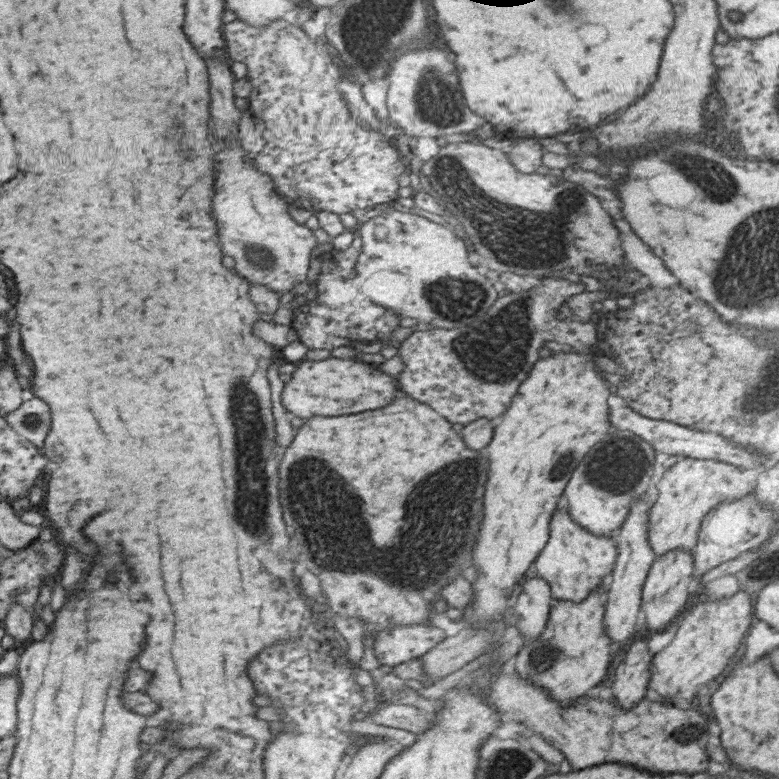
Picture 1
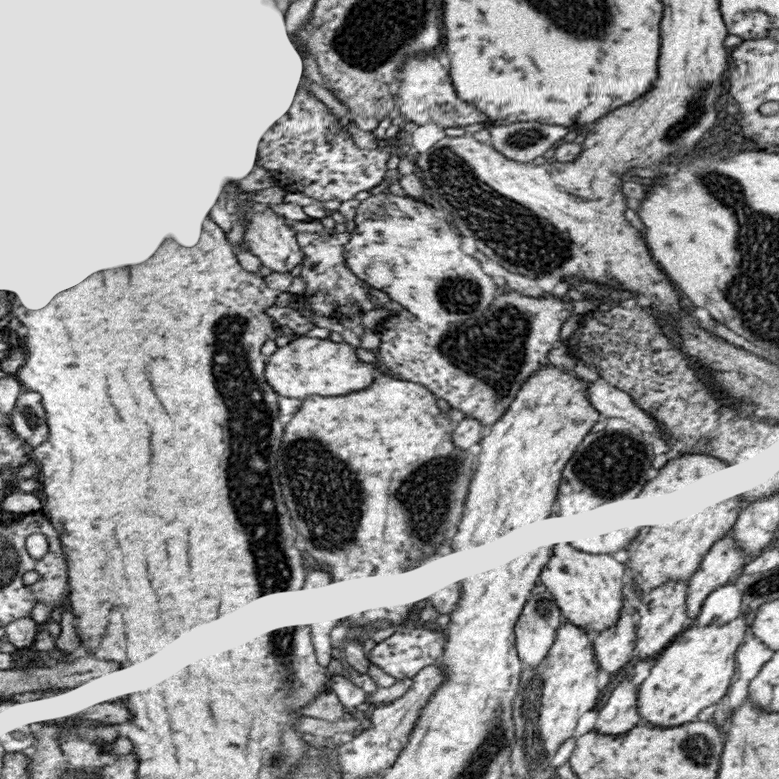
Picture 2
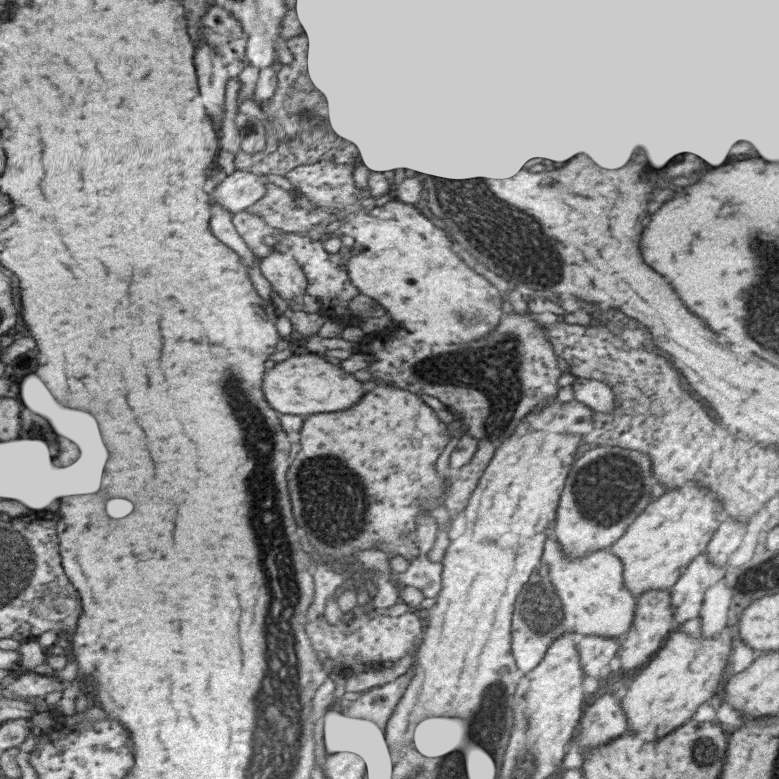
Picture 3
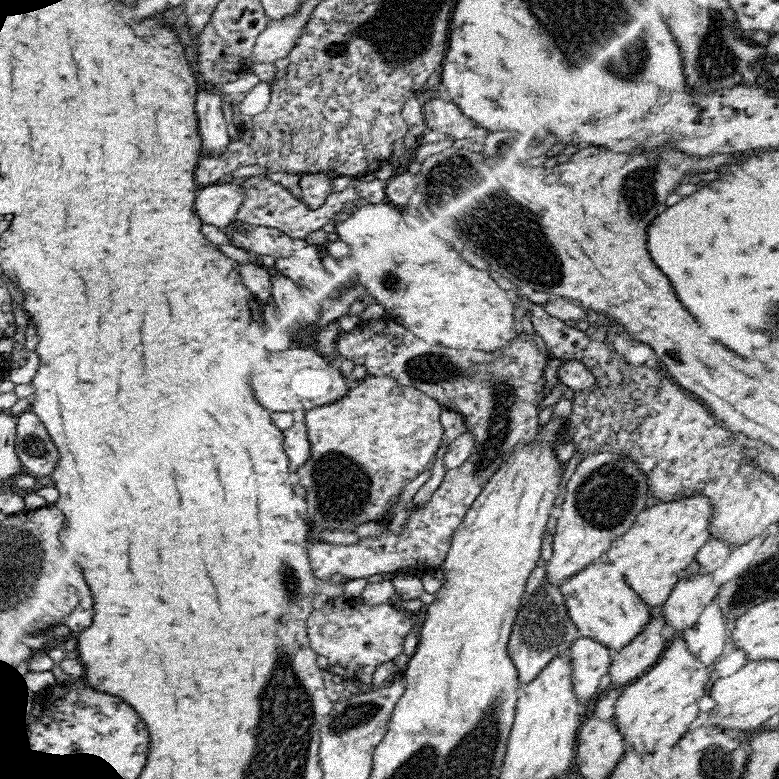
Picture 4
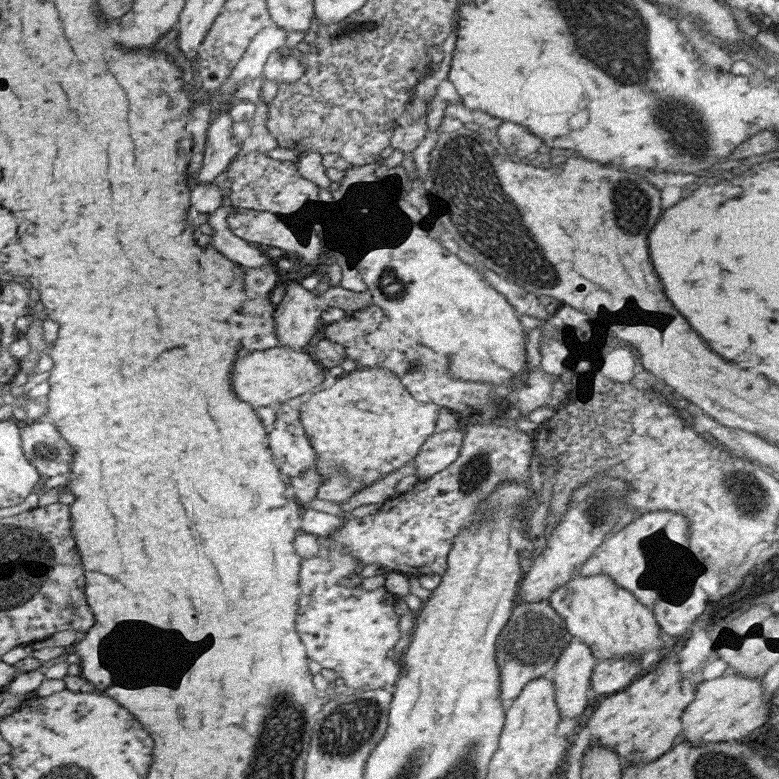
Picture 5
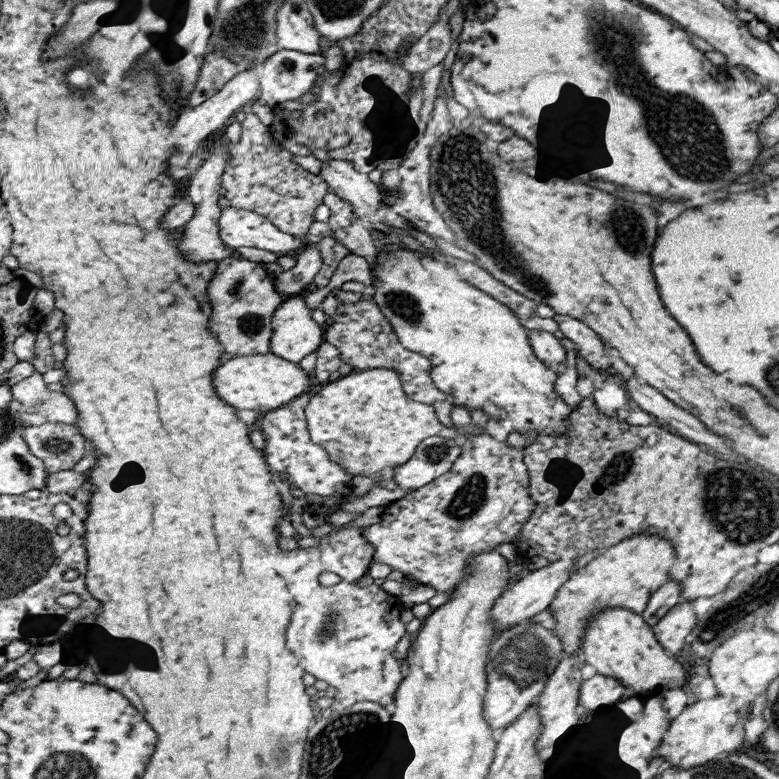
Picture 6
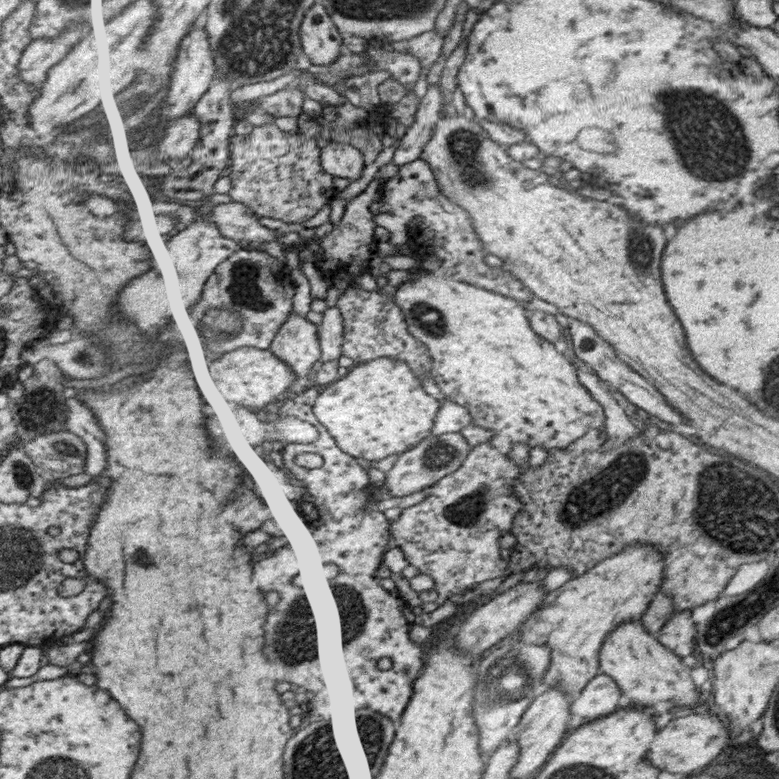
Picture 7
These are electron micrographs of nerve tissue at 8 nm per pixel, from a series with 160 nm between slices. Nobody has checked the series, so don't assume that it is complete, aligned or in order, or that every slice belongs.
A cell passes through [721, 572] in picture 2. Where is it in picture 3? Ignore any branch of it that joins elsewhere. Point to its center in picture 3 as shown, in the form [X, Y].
[686, 593]

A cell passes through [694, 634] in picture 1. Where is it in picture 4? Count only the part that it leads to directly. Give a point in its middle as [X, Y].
[650, 716]

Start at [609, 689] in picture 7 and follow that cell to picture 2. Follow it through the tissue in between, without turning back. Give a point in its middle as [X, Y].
[661, 617]

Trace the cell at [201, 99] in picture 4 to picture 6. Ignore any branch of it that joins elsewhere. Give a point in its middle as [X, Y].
[202, 242]

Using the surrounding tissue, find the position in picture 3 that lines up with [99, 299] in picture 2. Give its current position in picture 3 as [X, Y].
[104, 312]

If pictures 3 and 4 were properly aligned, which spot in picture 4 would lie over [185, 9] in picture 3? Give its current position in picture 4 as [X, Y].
[181, 13]

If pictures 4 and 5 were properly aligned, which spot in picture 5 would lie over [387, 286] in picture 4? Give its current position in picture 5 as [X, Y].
[383, 283]

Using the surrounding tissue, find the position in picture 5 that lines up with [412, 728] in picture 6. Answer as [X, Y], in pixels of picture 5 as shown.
[412, 721]

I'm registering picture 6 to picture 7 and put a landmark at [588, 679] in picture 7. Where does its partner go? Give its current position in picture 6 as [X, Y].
[584, 681]

